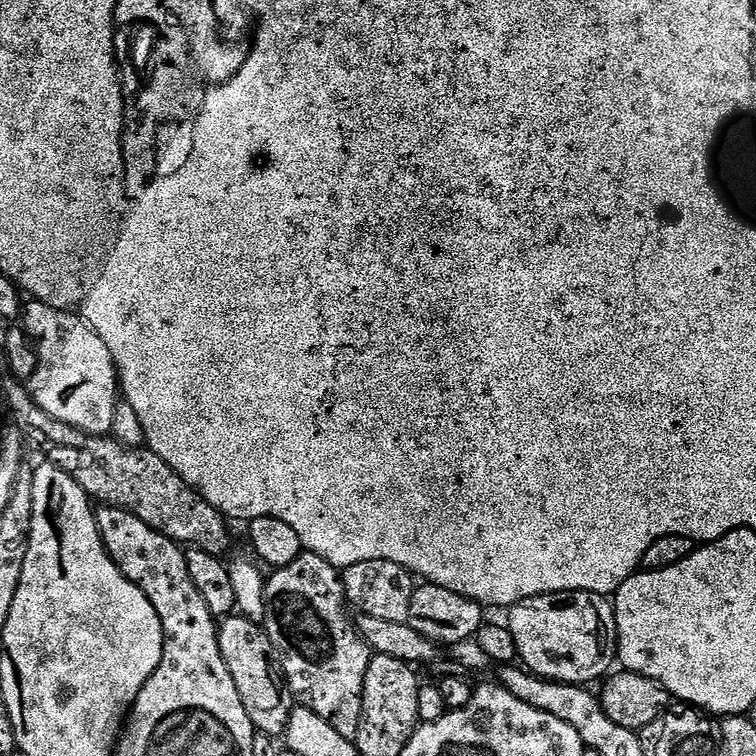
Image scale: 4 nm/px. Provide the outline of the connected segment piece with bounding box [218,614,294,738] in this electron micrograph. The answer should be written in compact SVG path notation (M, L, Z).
M239 614L228 616L224 624L222 620L219 625L218 646L222 662L226 662L226 670L230 670L230 678L234 680L238 698L242 700L242 706L253 729L261 736L283 737L284 731L288 729L288 719L294 707L294 700L291 695L286 694L281 677L274 671L274 653L263 627L257 621L247 620Z

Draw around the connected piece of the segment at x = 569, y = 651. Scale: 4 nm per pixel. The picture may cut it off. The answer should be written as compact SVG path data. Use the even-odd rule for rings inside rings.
M572 604L572 608L544 608L544 612L510 612L506 627L512 633L519 663L531 675L560 686L592 684L605 675L600 648L588 644L588 640L596 640L592 616L572 616L576 608L580 608L580 604Z

